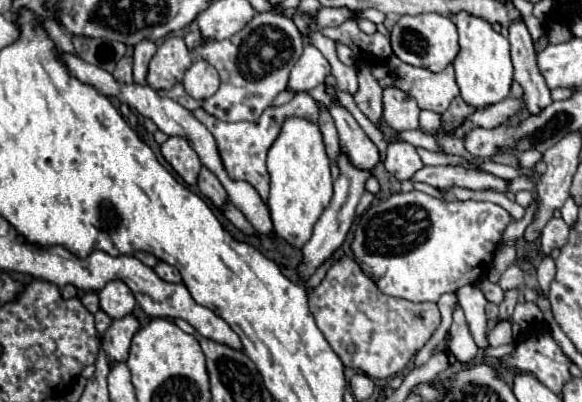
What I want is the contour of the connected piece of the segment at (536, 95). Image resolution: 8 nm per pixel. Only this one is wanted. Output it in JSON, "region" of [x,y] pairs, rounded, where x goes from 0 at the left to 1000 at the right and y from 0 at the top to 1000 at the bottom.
{"region":[[[885,55],[875,65],[875,109],[878,109],[885,199],[902,224],[905,274],[909,284],[930,284],[930,274],[950,259],[950,249],[947,249],[947,224],[936,214],[936,194],[930,194],[930,179],[923,174],[919,109],[899,55]]]}

